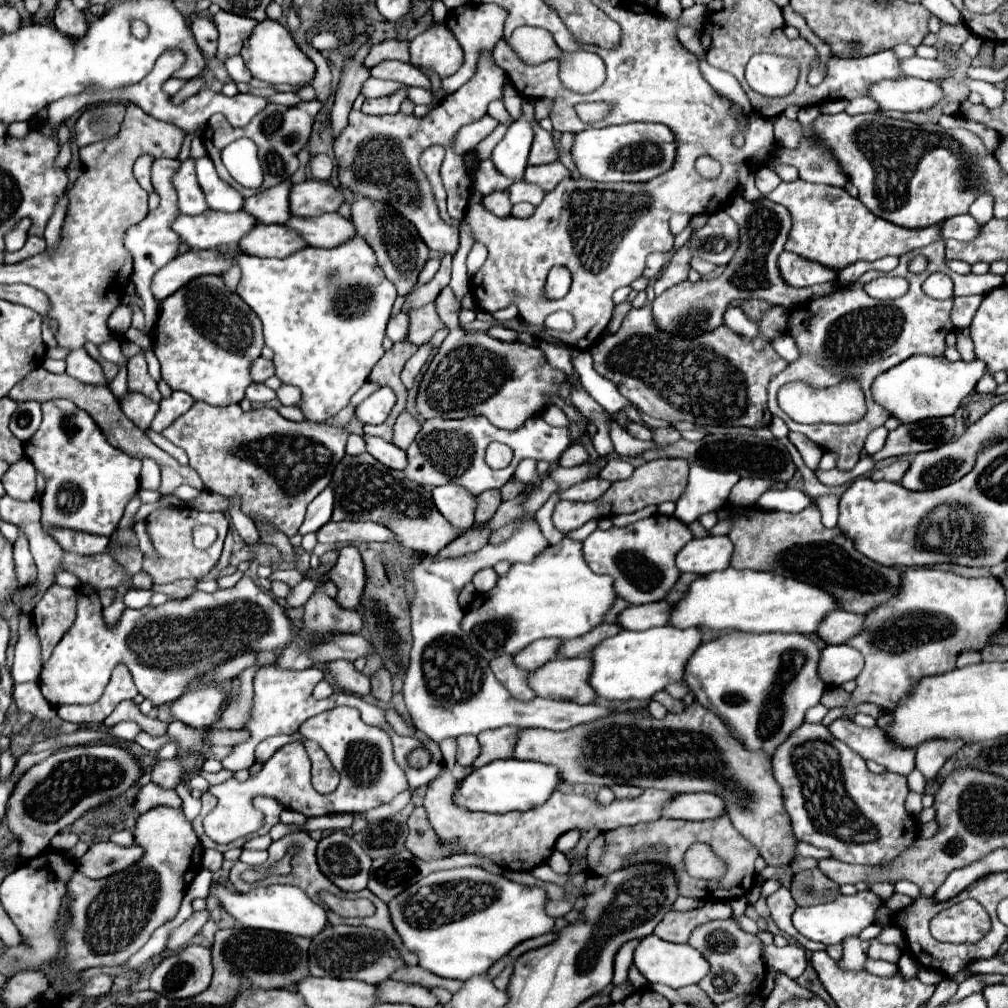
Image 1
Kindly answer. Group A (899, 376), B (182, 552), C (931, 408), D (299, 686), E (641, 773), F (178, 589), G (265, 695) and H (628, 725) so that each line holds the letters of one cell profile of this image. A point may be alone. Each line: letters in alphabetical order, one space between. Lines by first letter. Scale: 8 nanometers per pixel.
A C
B
D G
E H
F

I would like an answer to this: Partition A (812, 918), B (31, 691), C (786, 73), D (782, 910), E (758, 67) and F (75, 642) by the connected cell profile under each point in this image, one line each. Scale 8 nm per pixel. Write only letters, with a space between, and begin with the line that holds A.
A
B
C E
D
F

